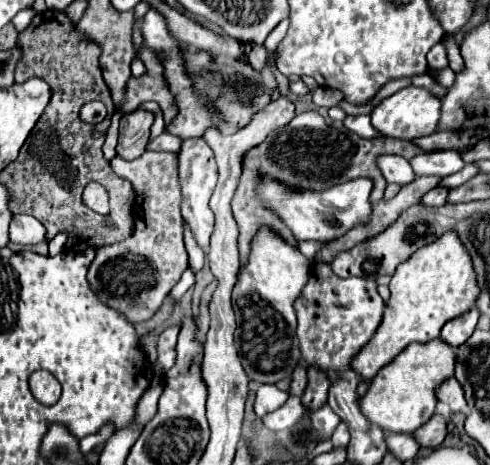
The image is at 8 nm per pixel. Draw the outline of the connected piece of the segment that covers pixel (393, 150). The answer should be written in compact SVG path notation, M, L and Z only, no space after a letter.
M301 113L295 115L295 119L285 125L279 133L273 135L273 139L263 141L263 145L255 147L251 153L247 153L245 161L243 161L243 173L239 179L239 187L235 191L235 197L231 201L233 205L233 215L235 221L239 225L239 259L241 259L241 267L249 257L251 251L251 239L255 237L255 233L261 227L269 227L275 229L275 233L279 233L289 245L297 247L295 237L291 235L289 227L279 219L279 215L275 215L273 211L269 211L255 195L255 183L259 183L261 175L267 175L273 181L279 181L283 185L291 185L295 189L311 189L311 191L321 191L321 189L329 189L335 183L345 183L357 177L367 177L373 181L373 191L369 195L371 203L377 203L383 199L387 181L383 177L383 173L377 167L377 157L381 155L401 155L405 159L413 159L415 155L427 153L421 147L413 145L411 141L403 141L403 139L393 139L393 137L377 137L377 139L365 139L359 137L355 133L351 133L349 129L343 129L343 133L339 133L335 127L329 127L325 123L325 119L315 113Z

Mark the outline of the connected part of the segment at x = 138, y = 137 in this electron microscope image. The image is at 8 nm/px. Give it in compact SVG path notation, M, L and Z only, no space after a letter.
M137 109L131 113L131 121L127 121L127 119L121 121L119 145L117 145L119 157L123 157L125 161L133 161L145 153L153 119L155 119L155 115L151 111Z

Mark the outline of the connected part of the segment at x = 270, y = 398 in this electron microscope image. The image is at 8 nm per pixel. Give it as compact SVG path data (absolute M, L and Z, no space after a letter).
M261 385L256 392L254 412L259 418L262 418L267 413L279 409L287 401L287 397L289 395L281 389L277 389L275 385Z

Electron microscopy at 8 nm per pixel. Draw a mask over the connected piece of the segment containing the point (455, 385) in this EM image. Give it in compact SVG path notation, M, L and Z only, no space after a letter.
M451 377L447 379L439 389L437 389L437 399L447 403L451 407L451 411L461 411L467 403L465 403L465 397L463 397L463 387L461 383Z

